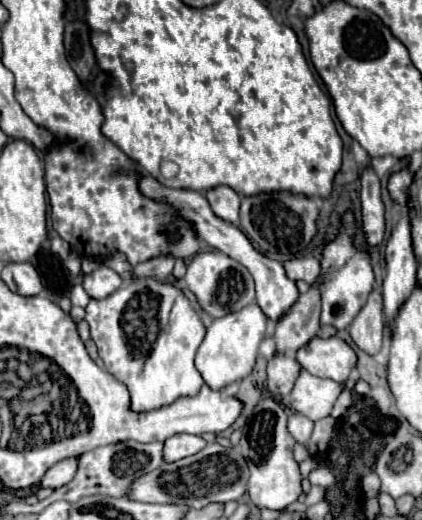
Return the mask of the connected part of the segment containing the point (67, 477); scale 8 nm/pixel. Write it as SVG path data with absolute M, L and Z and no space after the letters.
M65 458L61 462L57 462L55 466L51 466L47 470L47 474L41 480L43 488L59 488L65 486L67 482L71 482L71 478L75 478L75 470L77 470L79 458Z

